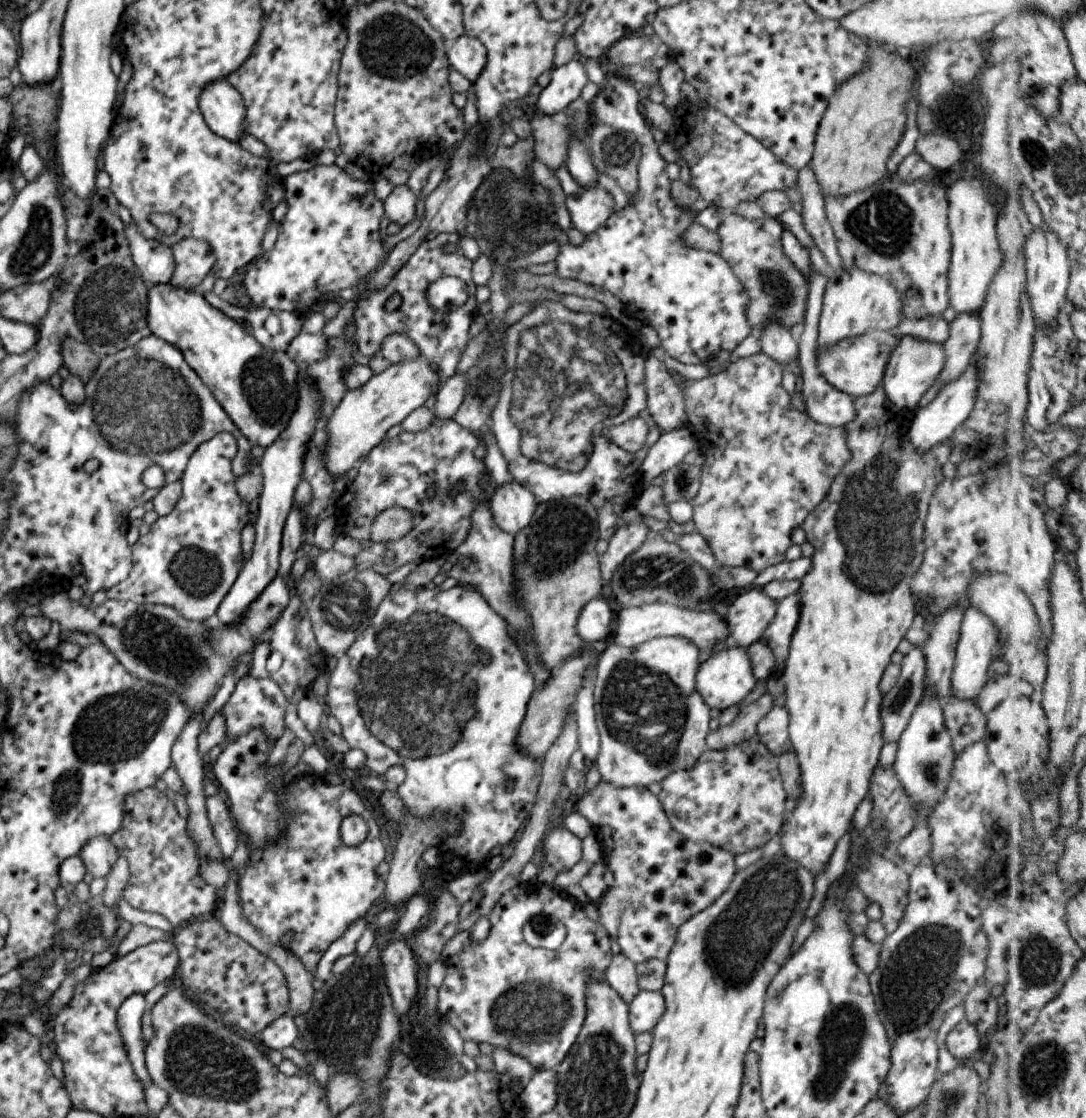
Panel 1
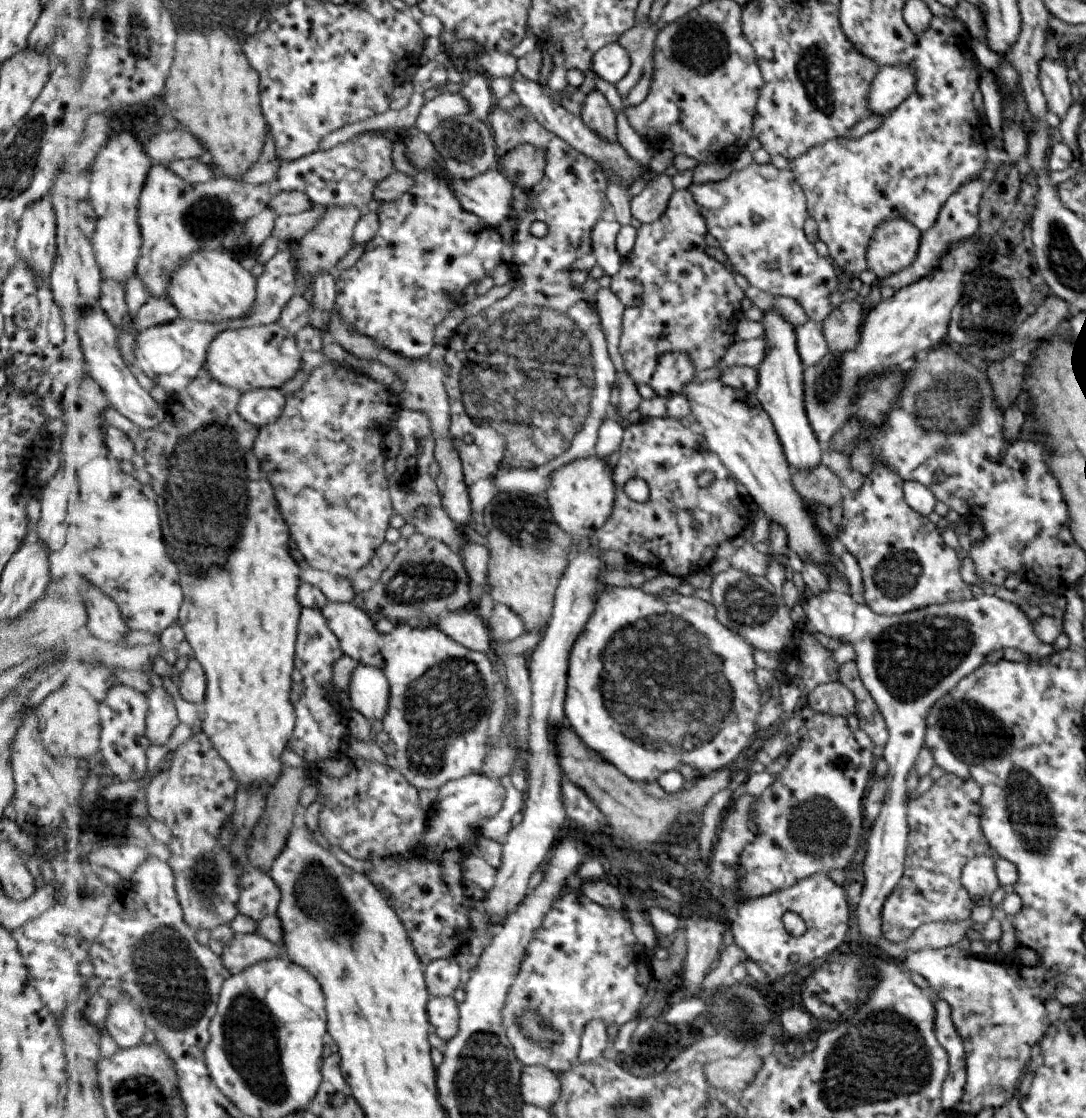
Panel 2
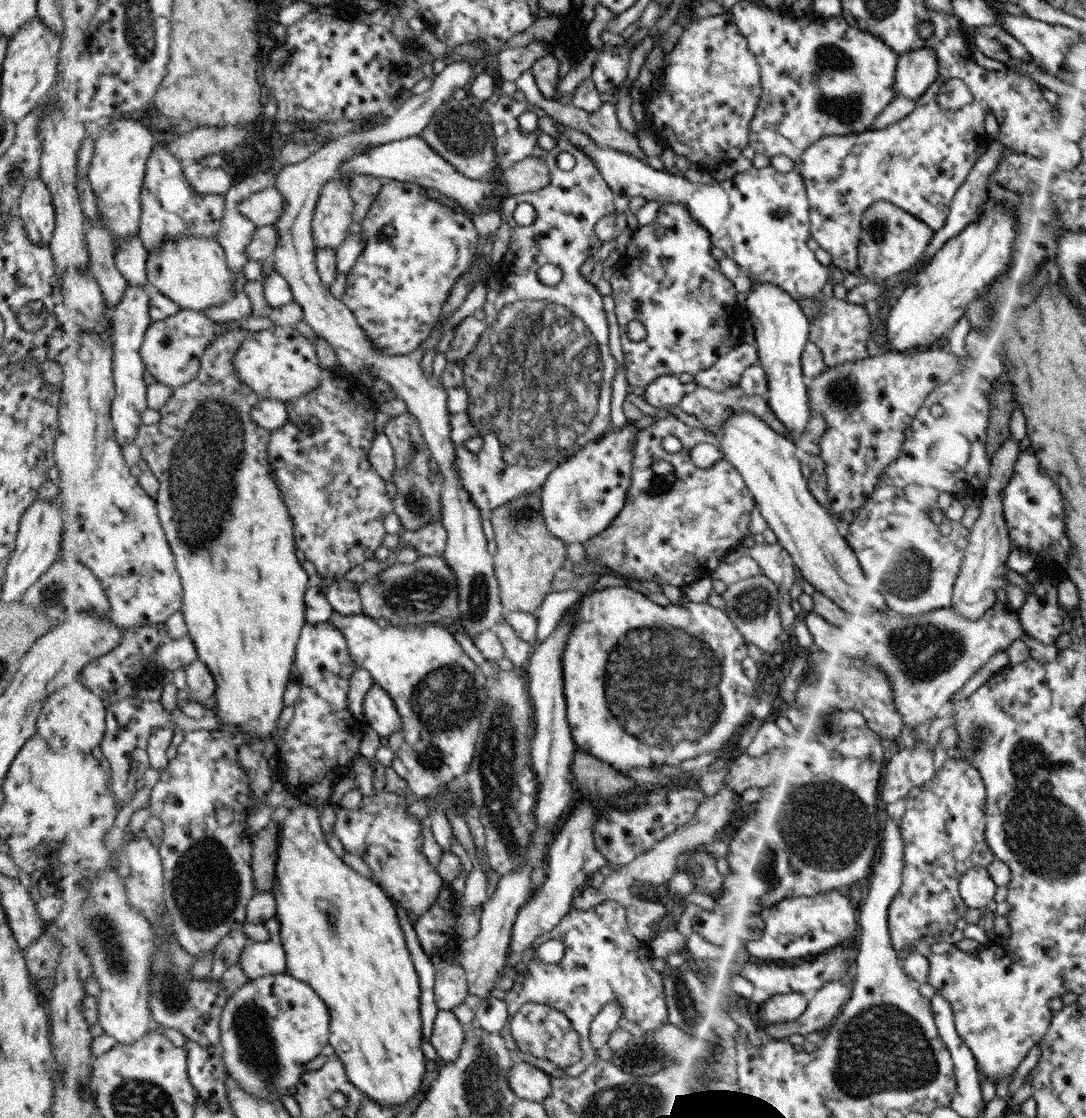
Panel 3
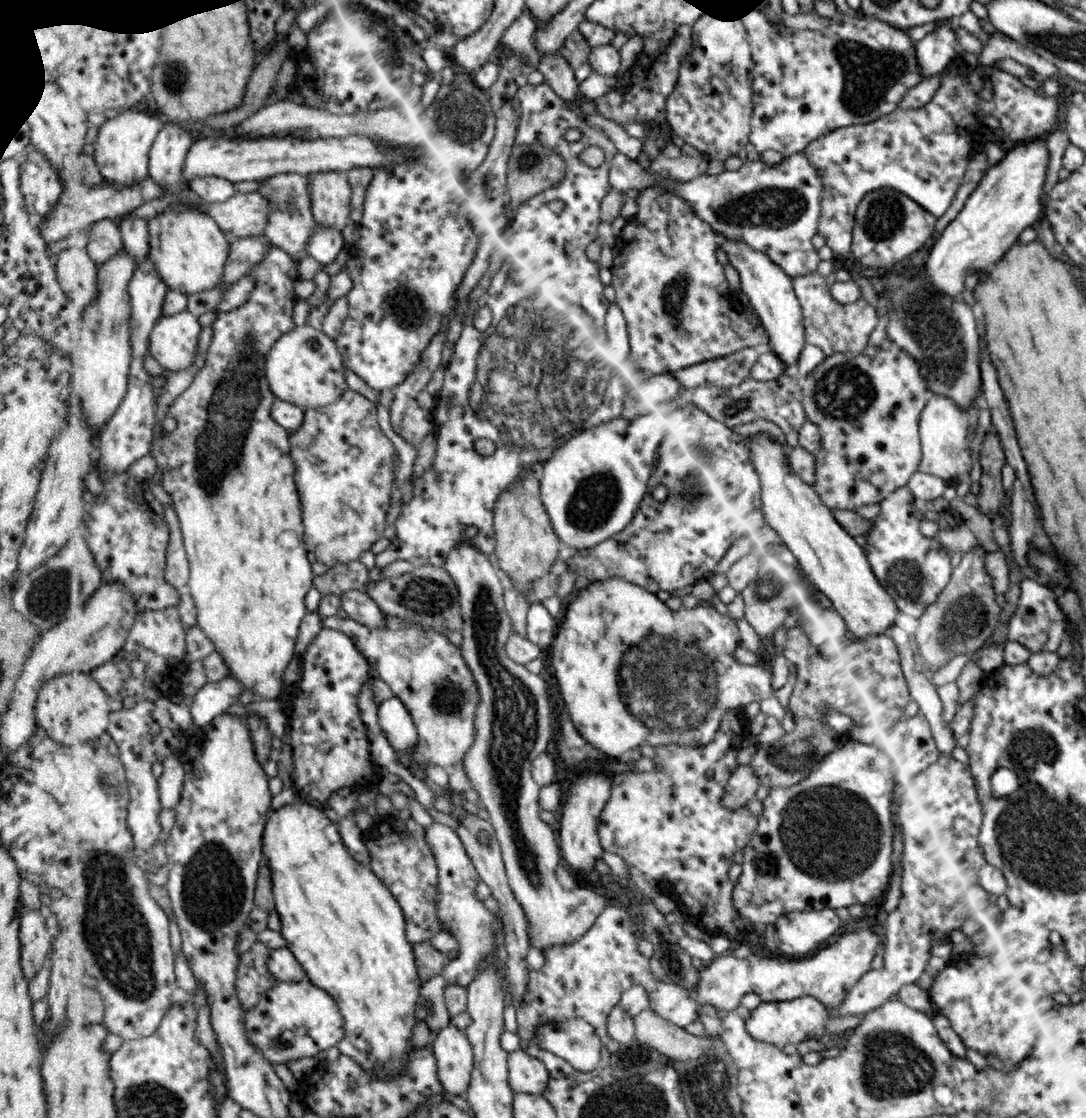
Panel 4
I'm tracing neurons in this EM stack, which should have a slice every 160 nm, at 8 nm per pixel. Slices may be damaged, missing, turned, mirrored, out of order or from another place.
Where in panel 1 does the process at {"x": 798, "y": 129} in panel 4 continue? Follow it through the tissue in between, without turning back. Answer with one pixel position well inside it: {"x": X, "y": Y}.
{"x": 288, "y": 84}

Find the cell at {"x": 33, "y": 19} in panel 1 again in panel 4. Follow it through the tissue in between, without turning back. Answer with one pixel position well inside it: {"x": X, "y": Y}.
{"x": 1085, "y": 132}

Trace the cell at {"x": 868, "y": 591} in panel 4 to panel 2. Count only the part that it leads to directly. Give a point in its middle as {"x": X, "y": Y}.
{"x": 736, "y": 426}

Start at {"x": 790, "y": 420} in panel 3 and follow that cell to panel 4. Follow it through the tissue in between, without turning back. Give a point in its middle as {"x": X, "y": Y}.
{"x": 773, "y": 301}

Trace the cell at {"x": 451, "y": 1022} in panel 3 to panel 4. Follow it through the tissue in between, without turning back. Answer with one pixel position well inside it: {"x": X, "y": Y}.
{"x": 455, "y": 1054}

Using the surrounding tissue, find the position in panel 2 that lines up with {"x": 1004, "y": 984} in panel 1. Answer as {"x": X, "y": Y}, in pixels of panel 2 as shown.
{"x": 81, "y": 984}

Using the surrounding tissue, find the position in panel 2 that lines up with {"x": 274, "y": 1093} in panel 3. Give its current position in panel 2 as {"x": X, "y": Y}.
{"x": 275, "y": 1089}

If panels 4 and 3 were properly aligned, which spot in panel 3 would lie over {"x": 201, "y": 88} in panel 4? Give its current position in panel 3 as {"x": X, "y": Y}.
{"x": 197, "y": 88}

